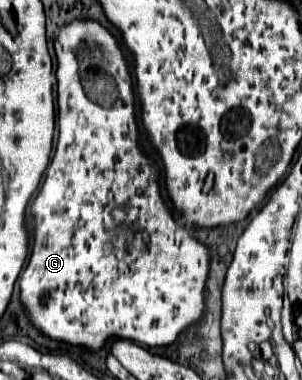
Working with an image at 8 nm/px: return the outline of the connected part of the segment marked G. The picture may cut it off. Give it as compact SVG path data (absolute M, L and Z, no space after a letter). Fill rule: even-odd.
M73 20L57 32L55 54L59 56L59 142L45 182L31 204L35 230L31 254L19 280L21 302L31 322L53 340L89 350L103 348L109 338L167 346L203 318L209 250L177 224L161 200L161 169L152 156L141 152L137 142L142 135L135 122L134 79L119 40L95 20ZM65 140L81 142L71 160L65 160Z

